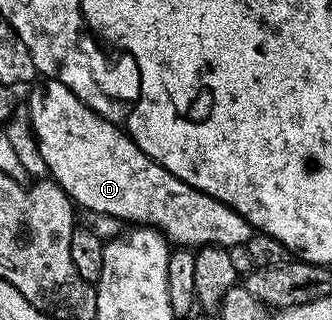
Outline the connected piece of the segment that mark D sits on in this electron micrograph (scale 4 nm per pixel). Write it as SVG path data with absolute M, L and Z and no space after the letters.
M47 78L34 88L28 105L38 151L49 177L81 209L83 206L94 214L107 214L130 222L126 224L159 230L178 248L244 246L256 233L240 212L192 188L192 184L184 184L184 180L153 162L125 129L101 118L64 84Z

